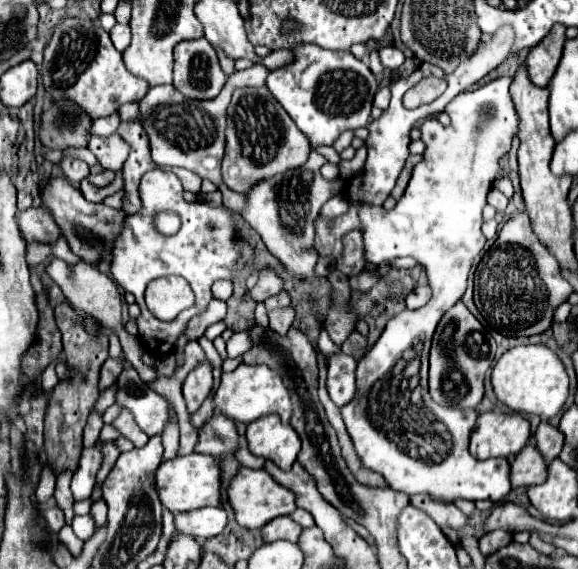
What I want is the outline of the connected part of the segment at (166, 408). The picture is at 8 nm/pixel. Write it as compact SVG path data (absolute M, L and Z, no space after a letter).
M124 369L122 375L116 379L118 383L118 395L116 403L120 403L124 409L130 409L134 413L134 419L138 421L140 429L144 433L162 435L168 419L170 419L170 405L168 401L154 393L134 369Z

